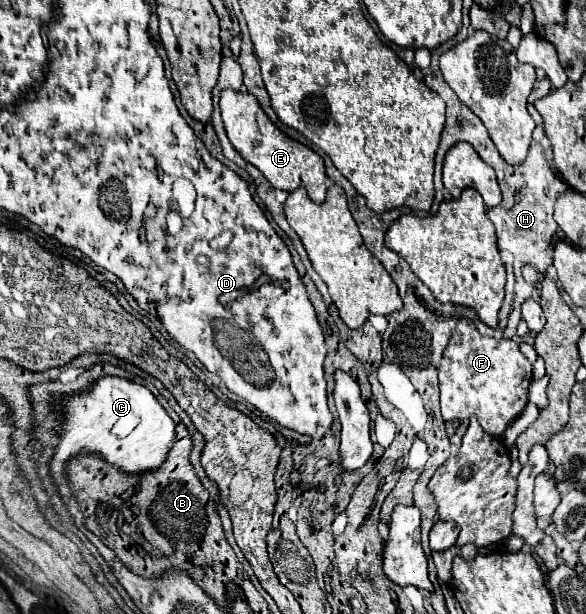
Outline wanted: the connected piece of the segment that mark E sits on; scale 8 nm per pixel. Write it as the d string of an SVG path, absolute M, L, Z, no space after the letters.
M224 90L220 96L220 112L222 112L224 126L226 126L226 134L228 134L230 142L234 144L234 148L240 152L240 156L246 162L254 164L274 188L280 188L286 192L292 192L296 188L306 188L308 196L316 204L324 202L324 196L326 196L324 160L308 146L304 146L304 144L288 138L284 132L280 132L272 124L272 120L264 114L264 110L260 108L258 100L252 94Z

